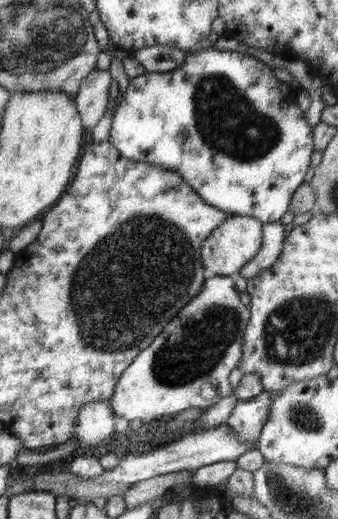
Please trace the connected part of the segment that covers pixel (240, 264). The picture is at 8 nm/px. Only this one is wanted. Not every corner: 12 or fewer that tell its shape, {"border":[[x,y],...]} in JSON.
{"border":[[228,215],[202,241],[208,278],[230,276],[260,252],[263,222]]}

